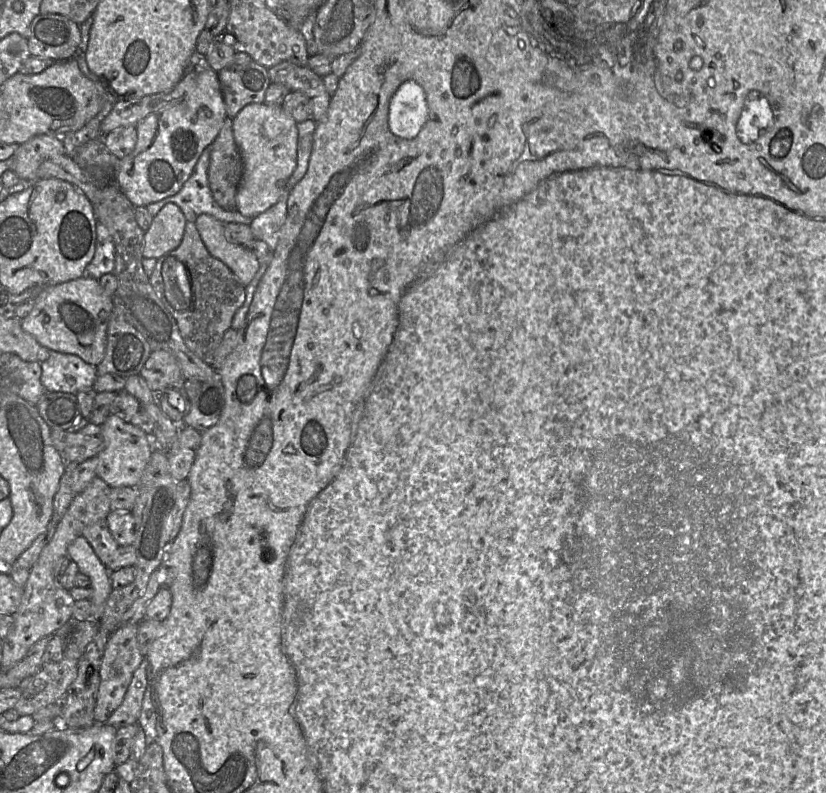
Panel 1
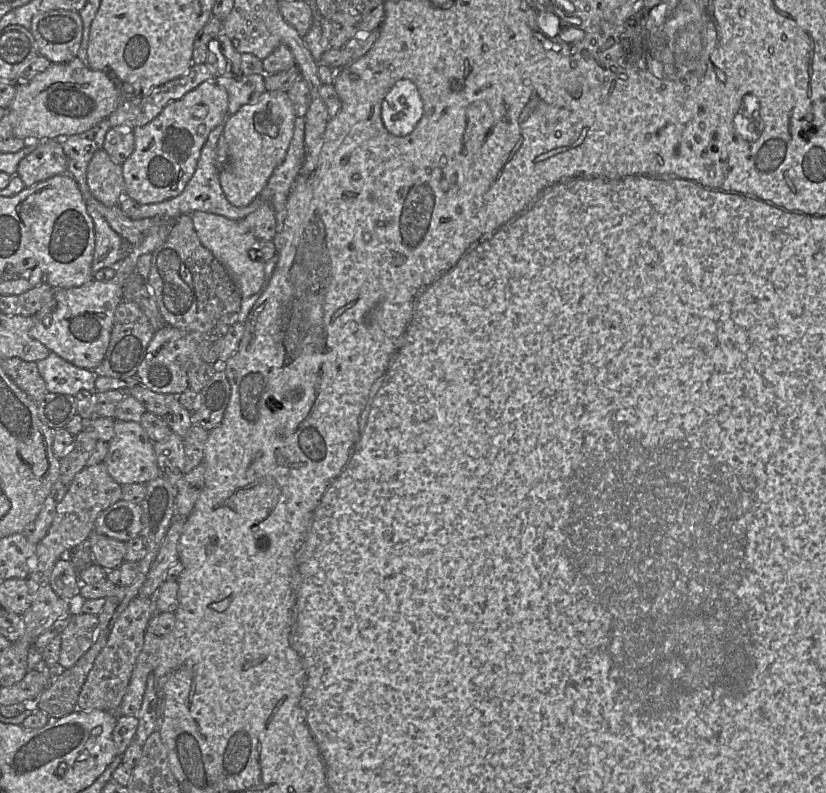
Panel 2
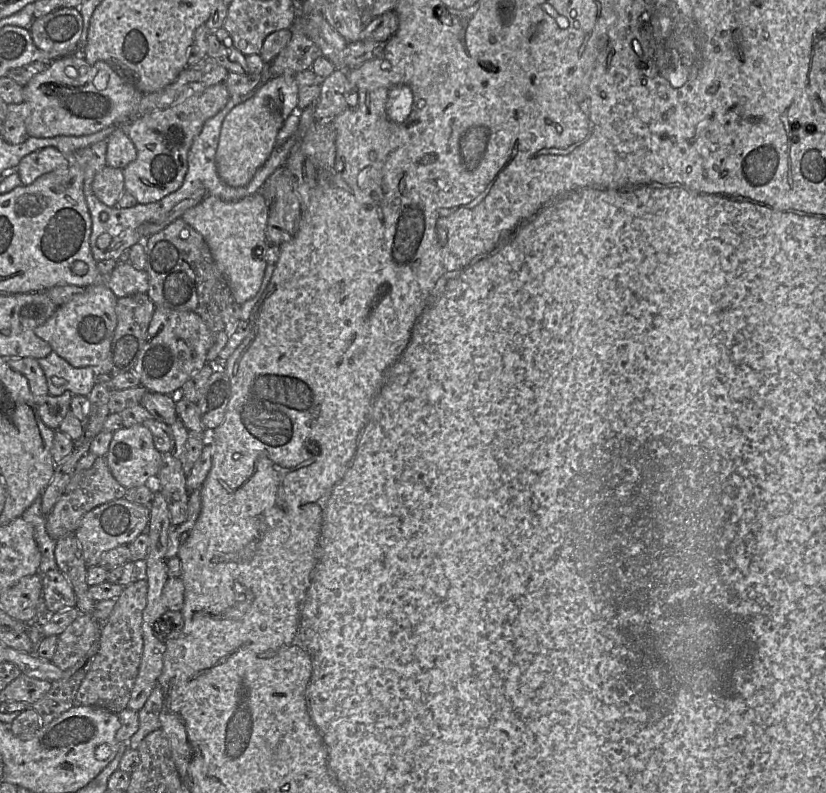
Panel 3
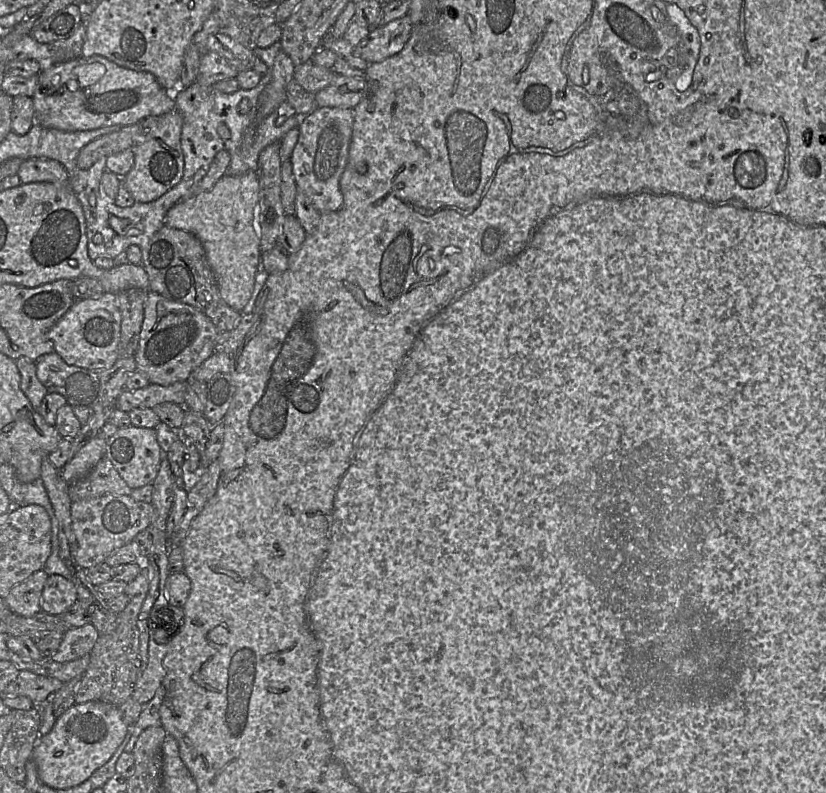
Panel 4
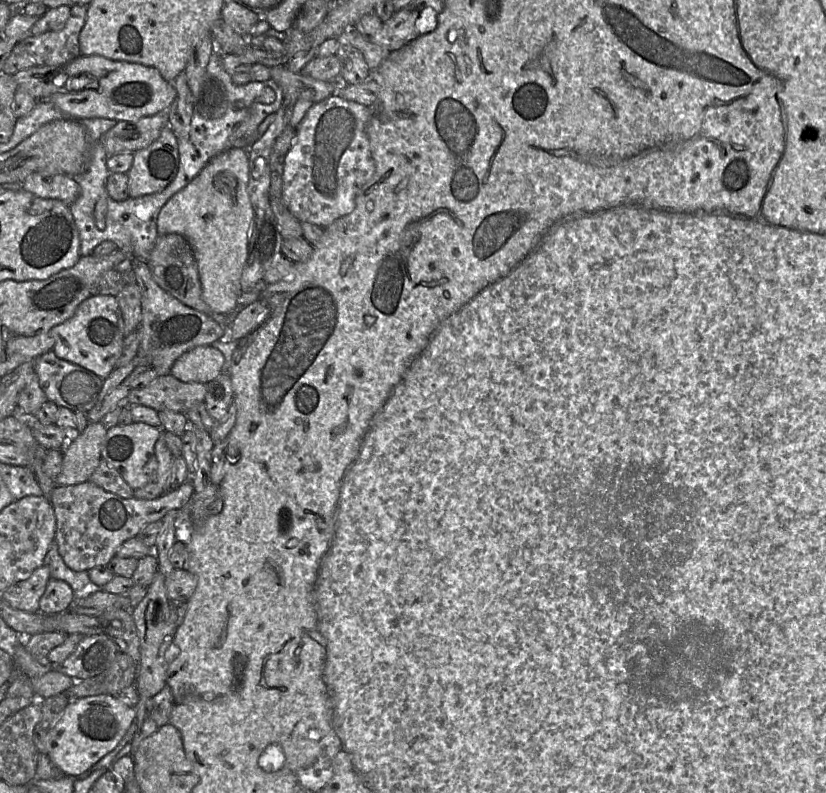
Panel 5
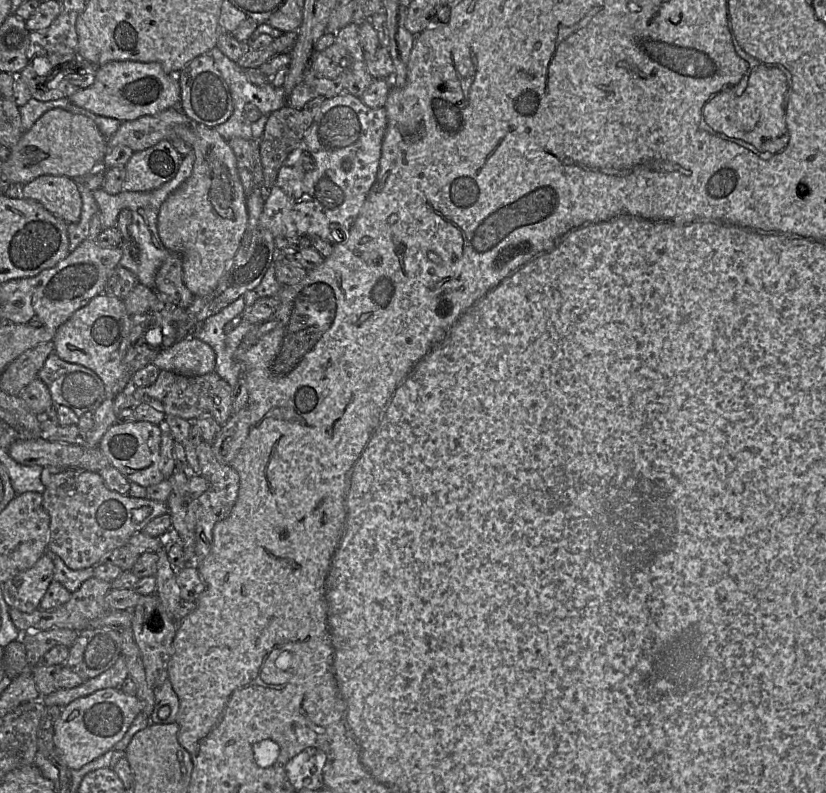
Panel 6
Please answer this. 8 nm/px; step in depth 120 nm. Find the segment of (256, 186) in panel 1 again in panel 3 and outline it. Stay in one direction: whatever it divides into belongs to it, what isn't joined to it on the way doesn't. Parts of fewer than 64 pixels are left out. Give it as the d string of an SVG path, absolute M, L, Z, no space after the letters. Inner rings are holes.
M295 75L270 78L248 100L235 106L225 117L216 151L219 178L232 187L247 185L276 145L278 132L290 114L297 112L298 87Z

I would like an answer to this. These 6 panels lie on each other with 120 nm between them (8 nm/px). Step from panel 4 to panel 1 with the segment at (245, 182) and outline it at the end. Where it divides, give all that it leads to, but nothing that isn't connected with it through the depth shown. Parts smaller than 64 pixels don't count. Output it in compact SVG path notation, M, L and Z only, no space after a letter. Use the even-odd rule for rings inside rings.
M201 214L195 226L210 255L223 262L246 287L257 273L260 263L243 245L227 240L224 225L211 215Z

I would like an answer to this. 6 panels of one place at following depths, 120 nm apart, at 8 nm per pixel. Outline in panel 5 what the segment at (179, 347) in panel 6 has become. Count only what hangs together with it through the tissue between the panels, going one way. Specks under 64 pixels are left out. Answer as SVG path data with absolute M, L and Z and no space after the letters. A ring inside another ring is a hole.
M213 345L198 346L181 355L170 374L183 382L207 384L223 373L224 355Z

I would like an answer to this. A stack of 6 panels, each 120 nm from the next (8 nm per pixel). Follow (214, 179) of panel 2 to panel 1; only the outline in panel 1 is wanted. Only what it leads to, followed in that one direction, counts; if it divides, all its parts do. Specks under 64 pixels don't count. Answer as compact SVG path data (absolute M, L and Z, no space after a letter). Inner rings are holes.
M212 145L207 146L199 157L192 174L182 188L173 196L148 204L147 211L155 216L165 205L175 204L188 222L195 222L201 214L211 215L222 223L250 225L252 218L235 210L224 210L213 199L209 182L208 167Z

